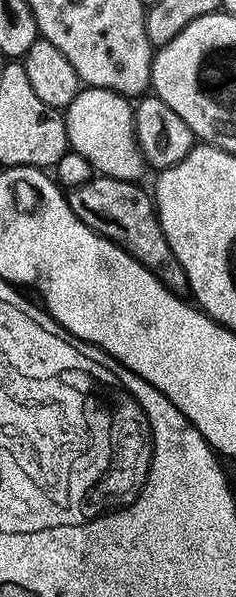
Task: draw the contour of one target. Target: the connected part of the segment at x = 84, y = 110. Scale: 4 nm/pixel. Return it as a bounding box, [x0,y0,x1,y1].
[65,86,145,182]

